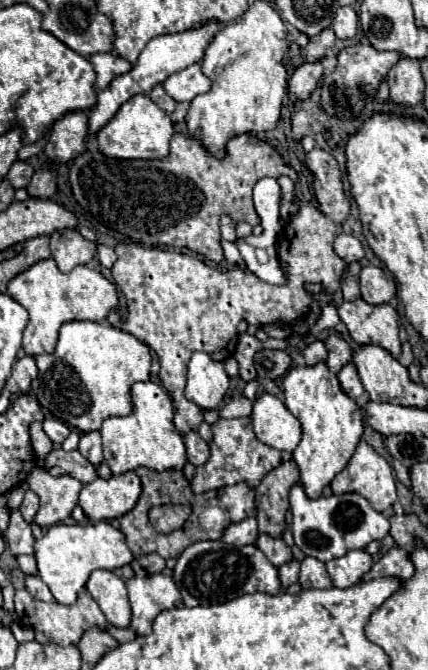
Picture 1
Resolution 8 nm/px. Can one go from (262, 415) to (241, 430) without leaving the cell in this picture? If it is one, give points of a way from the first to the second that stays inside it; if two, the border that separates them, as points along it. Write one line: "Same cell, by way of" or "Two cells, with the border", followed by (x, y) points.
Two cells, with the border (250, 417), (257, 439), (259, 439), (261, 443), (269, 445), (269, 447), (279, 449), (279, 451), (282, 451), (284, 454)

